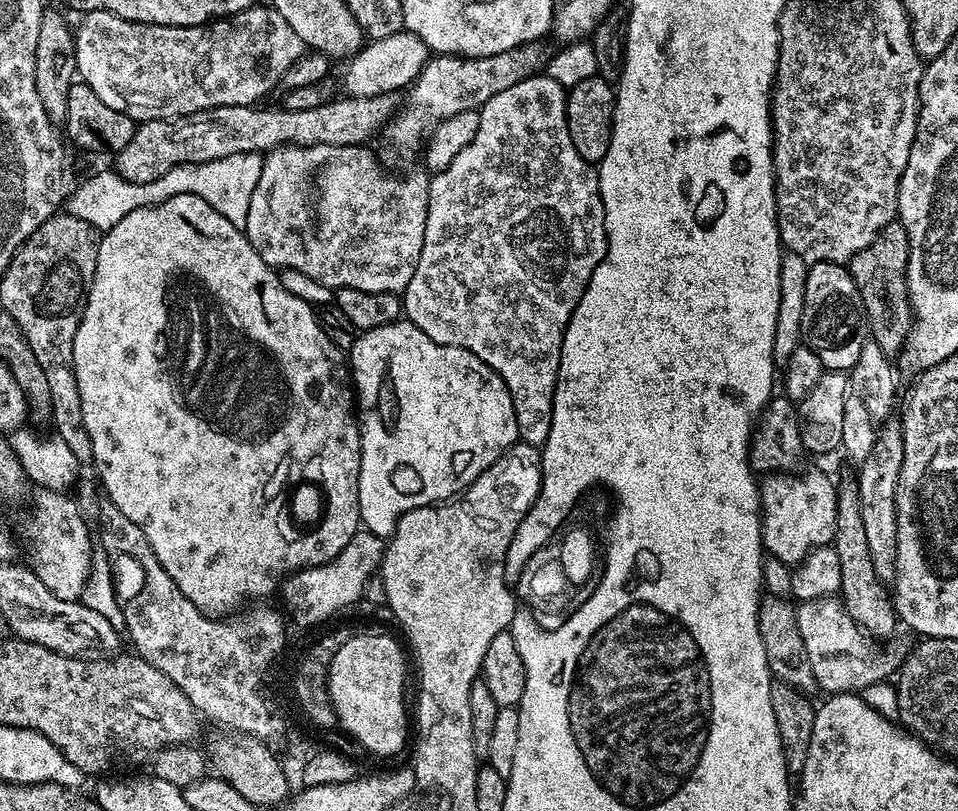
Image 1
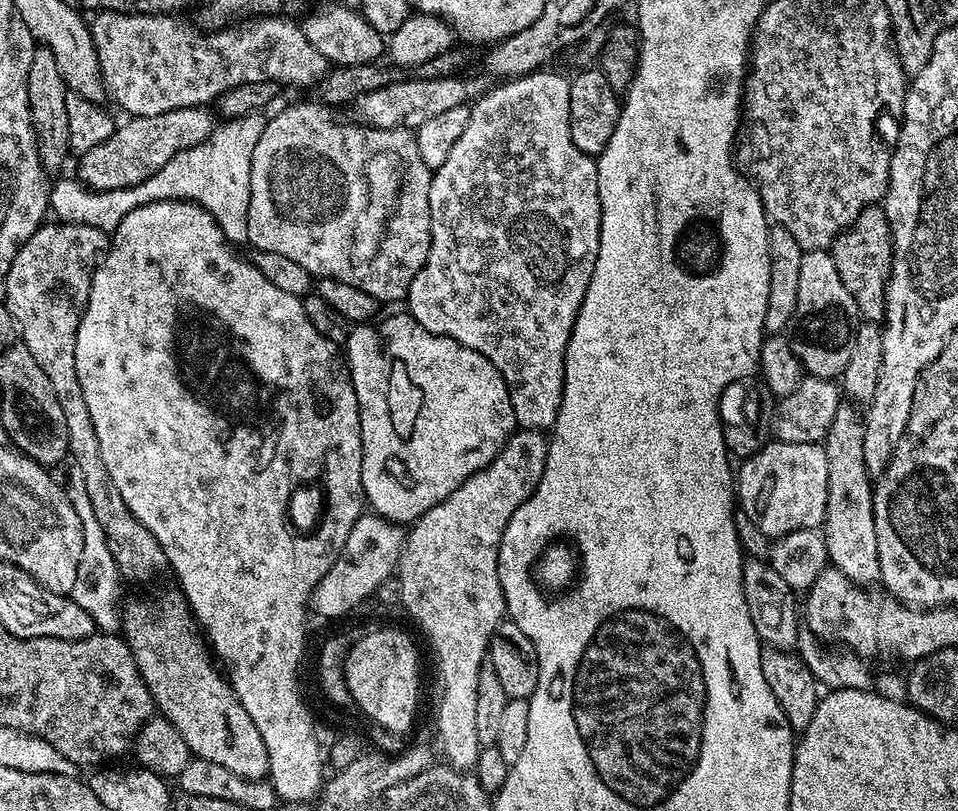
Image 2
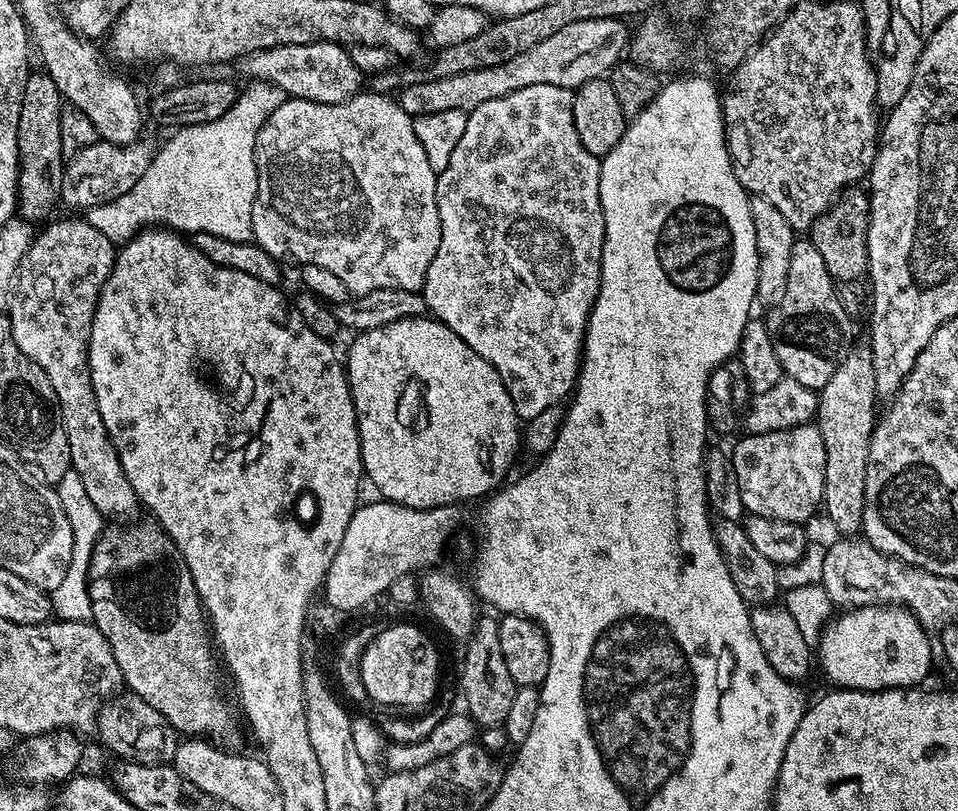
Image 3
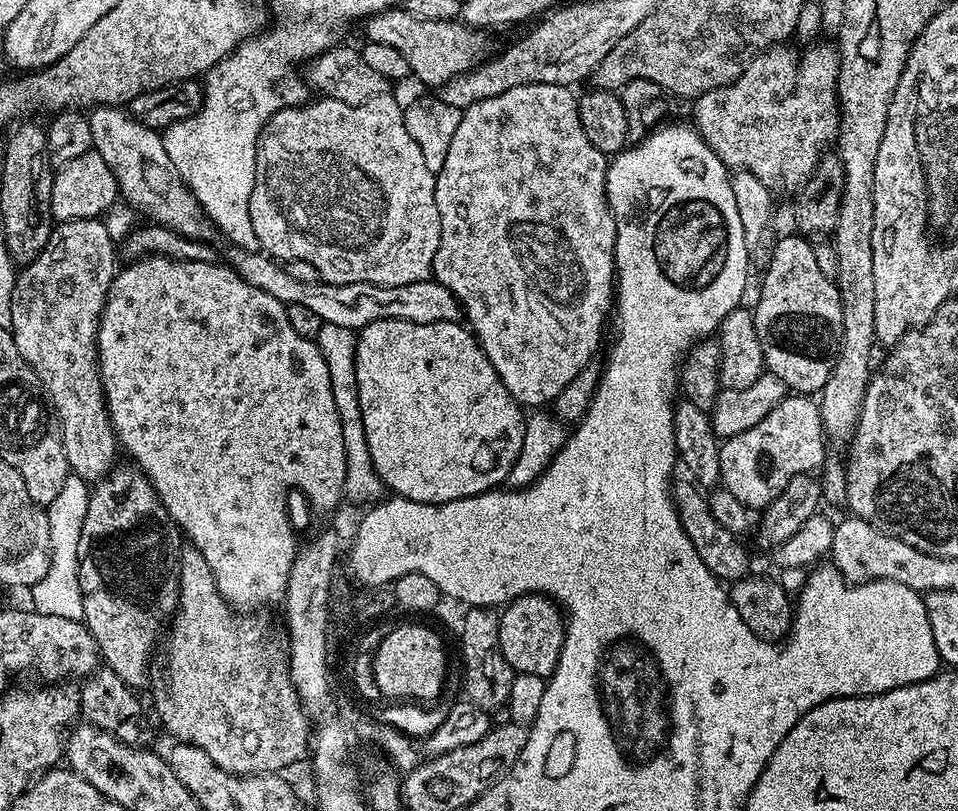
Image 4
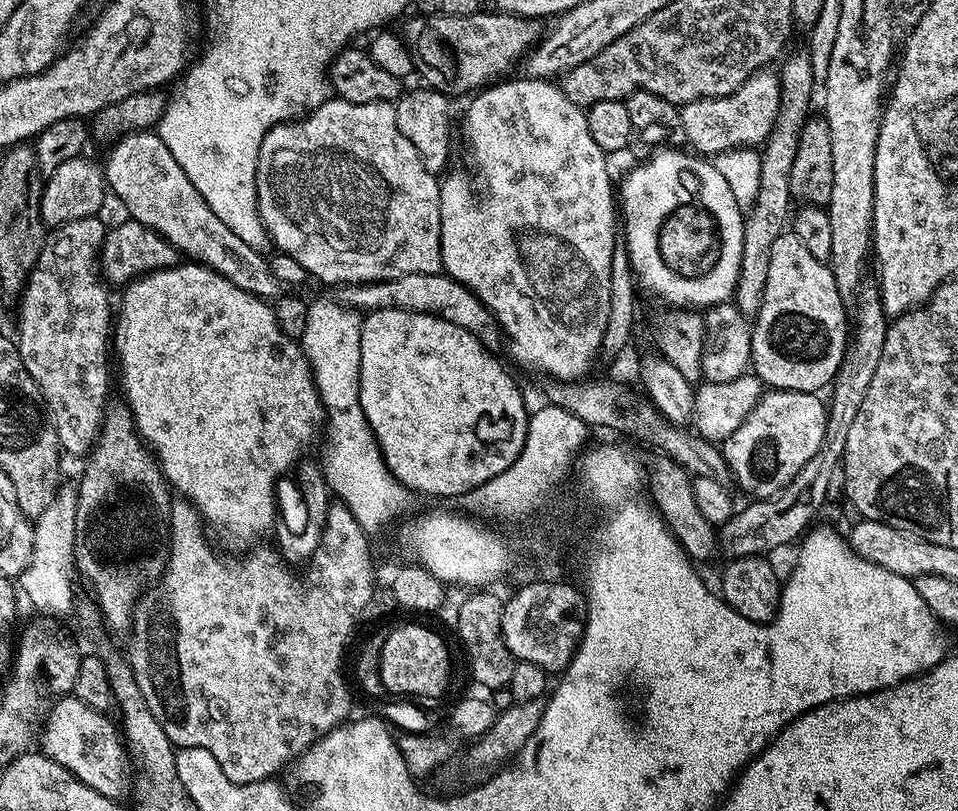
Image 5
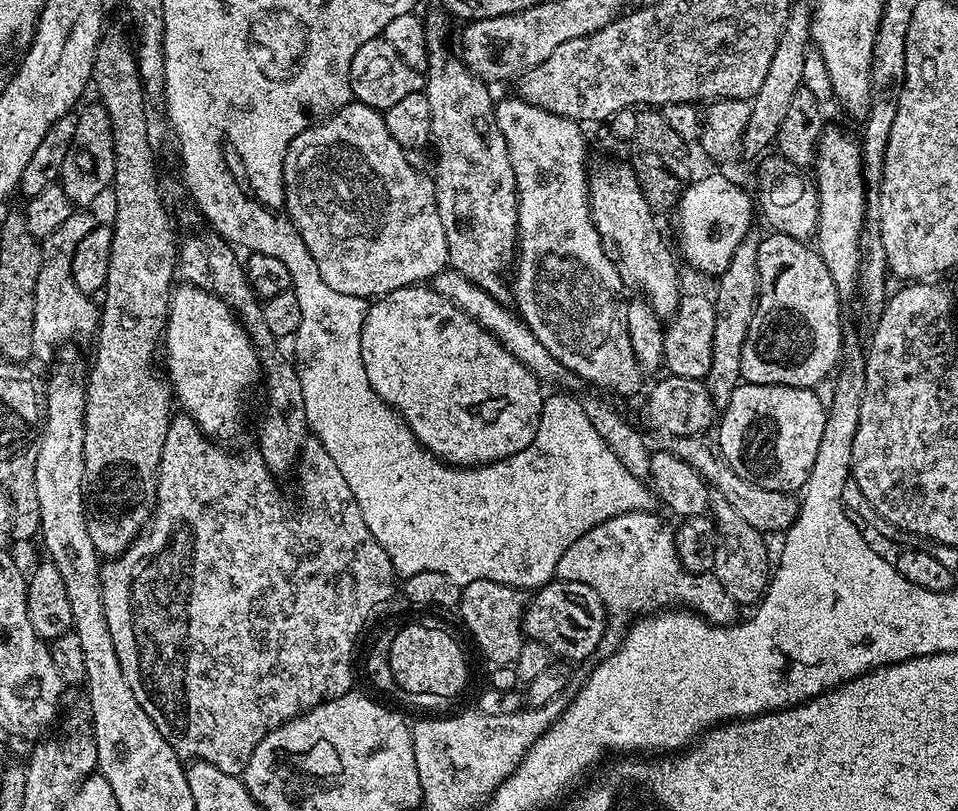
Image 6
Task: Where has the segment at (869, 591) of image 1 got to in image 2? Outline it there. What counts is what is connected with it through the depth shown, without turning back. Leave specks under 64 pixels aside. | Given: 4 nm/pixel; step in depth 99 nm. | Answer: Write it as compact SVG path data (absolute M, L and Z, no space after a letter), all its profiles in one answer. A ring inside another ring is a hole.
M841 406L838 414L834 414L834 422L830 422L828 439L823 441L826 450L826 514L822 535L831 567L842 570L842 574L846 574L846 578L857 586L872 586L880 578L872 497L874 480L866 470L862 451L864 421L861 413L852 408Z

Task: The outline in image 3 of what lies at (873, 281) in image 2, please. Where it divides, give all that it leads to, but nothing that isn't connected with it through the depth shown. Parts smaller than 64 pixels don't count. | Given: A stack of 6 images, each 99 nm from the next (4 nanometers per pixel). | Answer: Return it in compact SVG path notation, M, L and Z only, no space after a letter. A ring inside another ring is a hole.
M860 186L841 192L832 207L824 211L810 229L811 242L818 254L822 254L826 270L830 270L833 280L841 285L863 281L868 275L868 198L867 191Z

